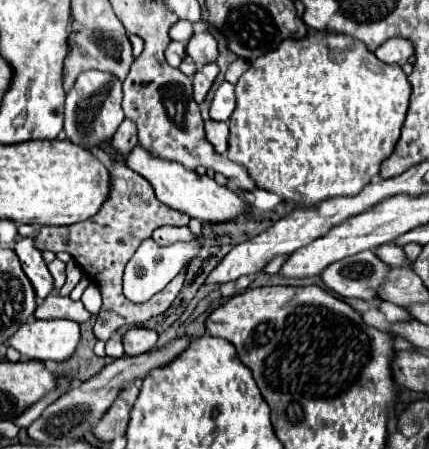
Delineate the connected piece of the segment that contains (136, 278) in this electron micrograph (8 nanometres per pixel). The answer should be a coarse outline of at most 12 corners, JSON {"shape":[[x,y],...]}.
{"shape":[[145,239],[123,273],[123,295],[145,303],[189,267],[195,241]]}

